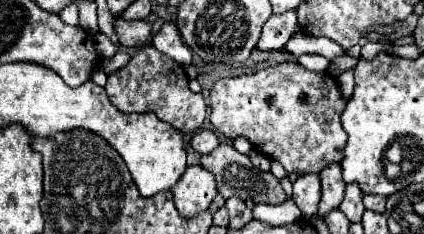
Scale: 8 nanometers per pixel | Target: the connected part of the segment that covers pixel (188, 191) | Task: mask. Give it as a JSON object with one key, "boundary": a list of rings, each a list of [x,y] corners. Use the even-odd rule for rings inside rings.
{"boundary":[[[187,167],[183,177],[171,187],[171,193],[177,211],[183,217],[193,217],[209,207],[217,195],[217,187],[213,175],[203,167]]]}

